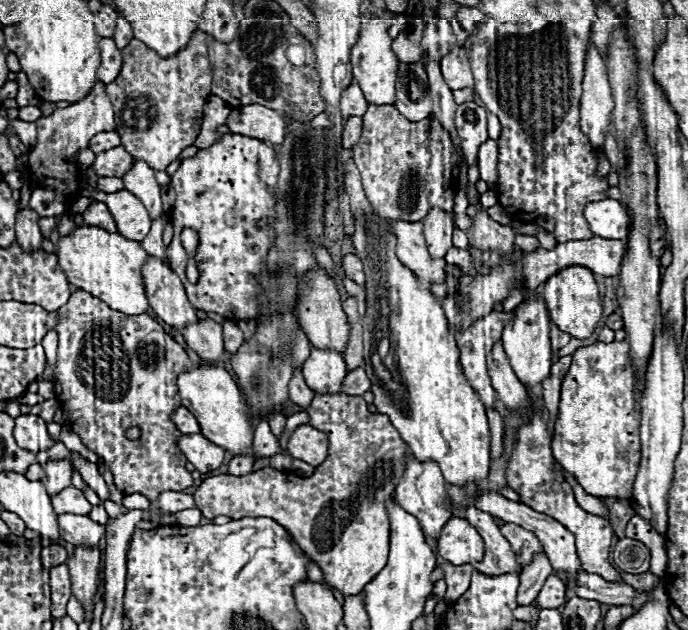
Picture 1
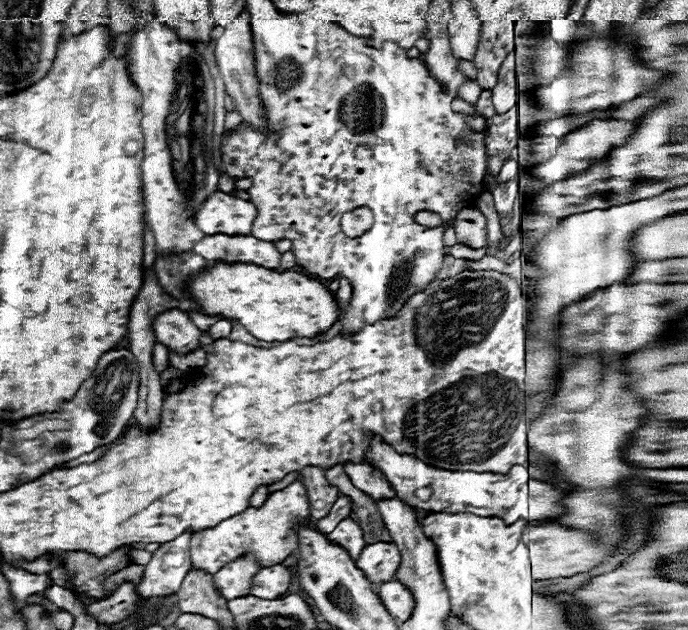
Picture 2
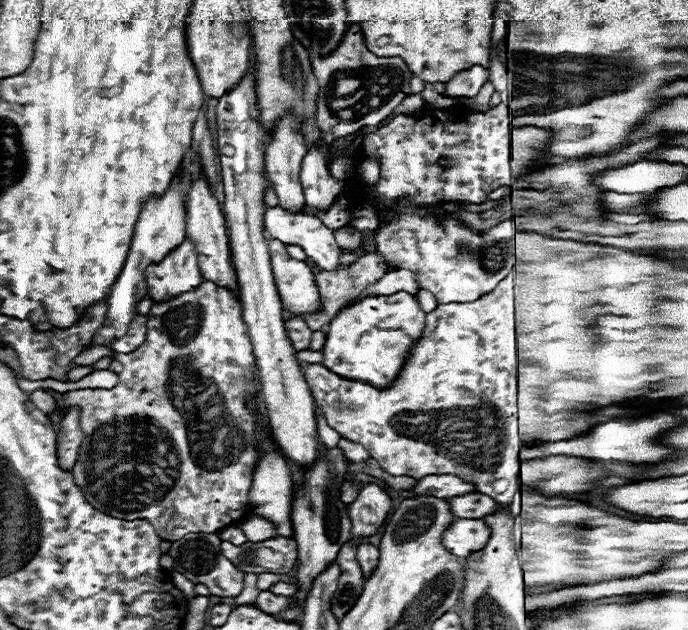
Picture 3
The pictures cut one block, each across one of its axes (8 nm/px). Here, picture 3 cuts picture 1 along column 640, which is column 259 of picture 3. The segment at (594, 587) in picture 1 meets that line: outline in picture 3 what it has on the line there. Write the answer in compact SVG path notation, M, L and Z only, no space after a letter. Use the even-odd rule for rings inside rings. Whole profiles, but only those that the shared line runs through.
M268 590L260 592L258 594L258 600L256 600L258 608L268 612L268 614L280 614L282 610L286 610L290 606L290 598L288 596L278 596L278 594L272 594Z

